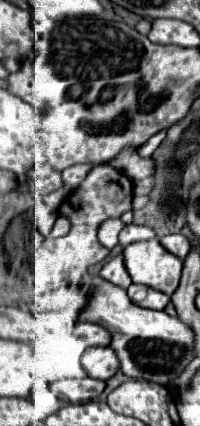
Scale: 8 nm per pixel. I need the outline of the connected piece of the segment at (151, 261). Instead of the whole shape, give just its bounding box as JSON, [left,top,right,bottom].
[125,239,183,295]

